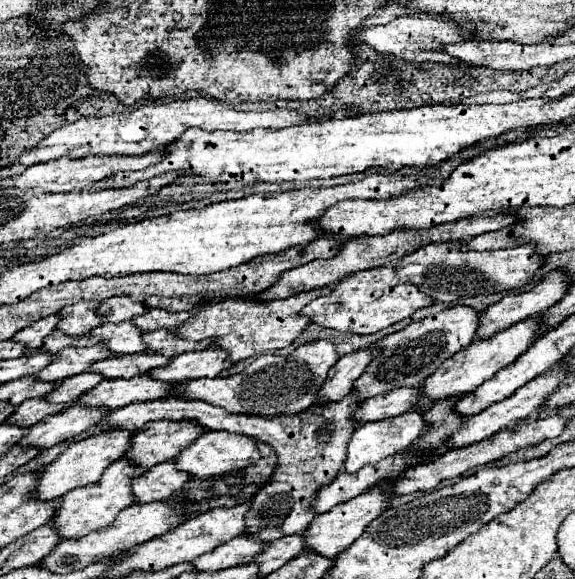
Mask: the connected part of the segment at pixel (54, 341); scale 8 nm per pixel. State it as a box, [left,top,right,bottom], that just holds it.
[41,332,100,354]

